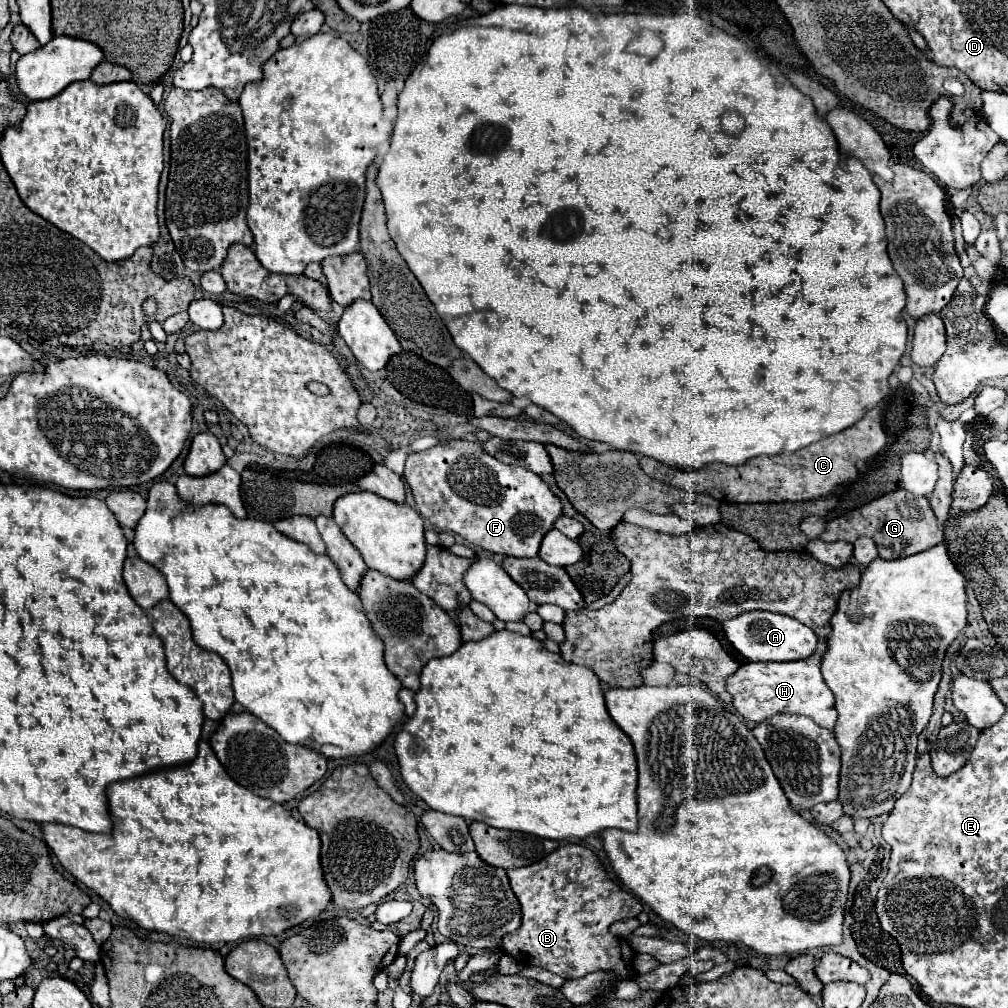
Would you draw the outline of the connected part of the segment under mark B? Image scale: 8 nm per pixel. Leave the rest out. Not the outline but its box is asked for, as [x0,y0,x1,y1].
[502,845,642,979]

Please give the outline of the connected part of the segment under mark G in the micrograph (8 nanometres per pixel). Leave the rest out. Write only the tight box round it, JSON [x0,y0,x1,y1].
[820,489,944,559]

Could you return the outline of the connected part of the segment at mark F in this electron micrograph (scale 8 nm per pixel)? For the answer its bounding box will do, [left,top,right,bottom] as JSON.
[404,439,562,557]

